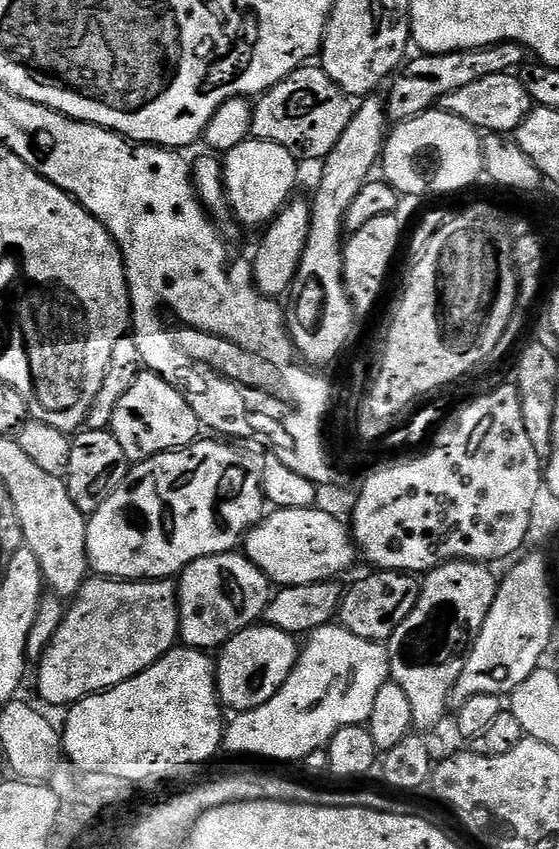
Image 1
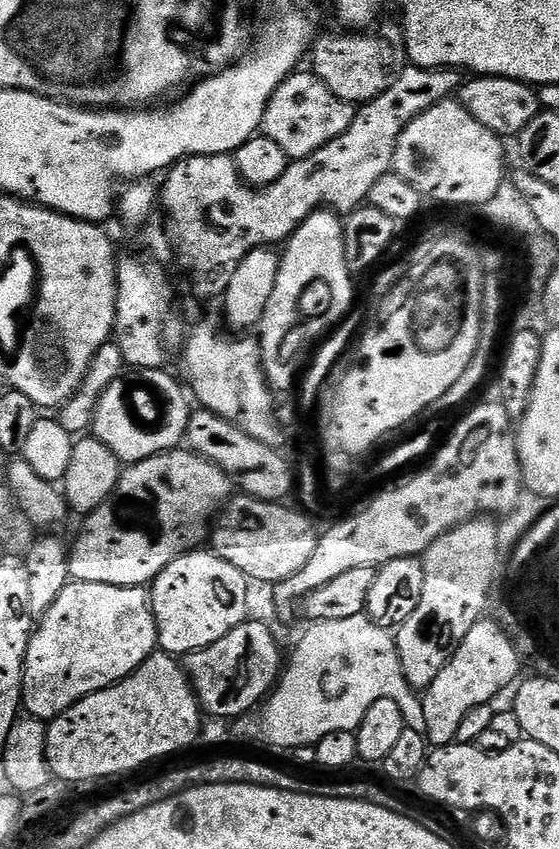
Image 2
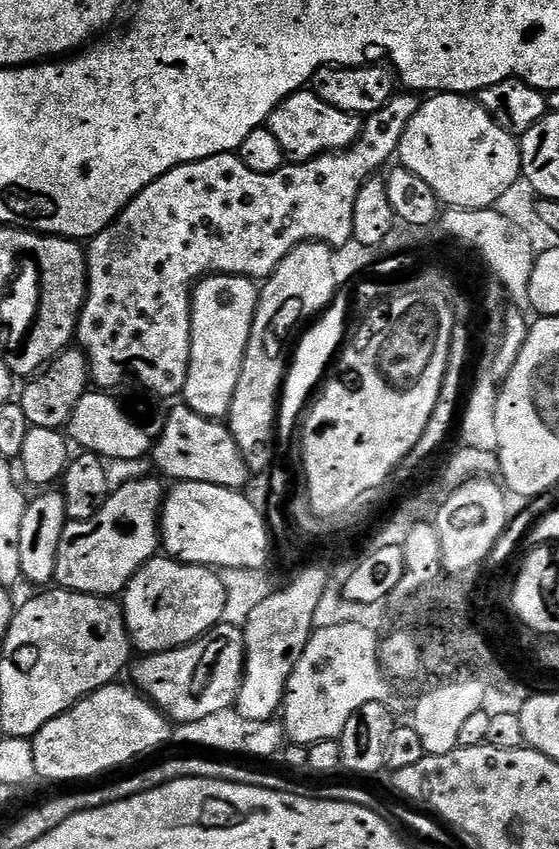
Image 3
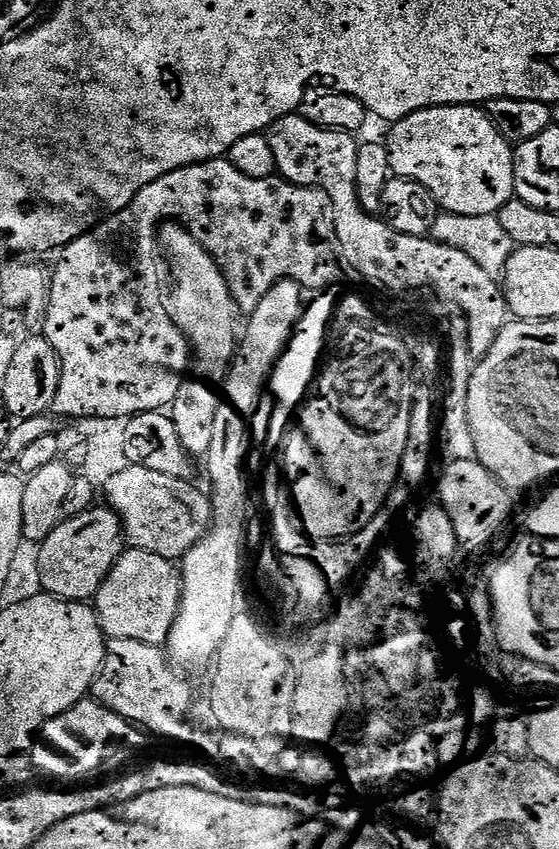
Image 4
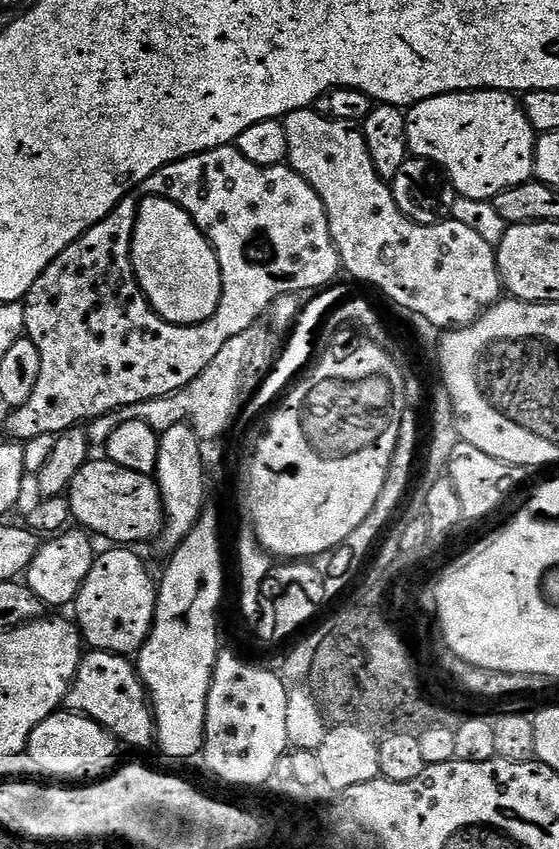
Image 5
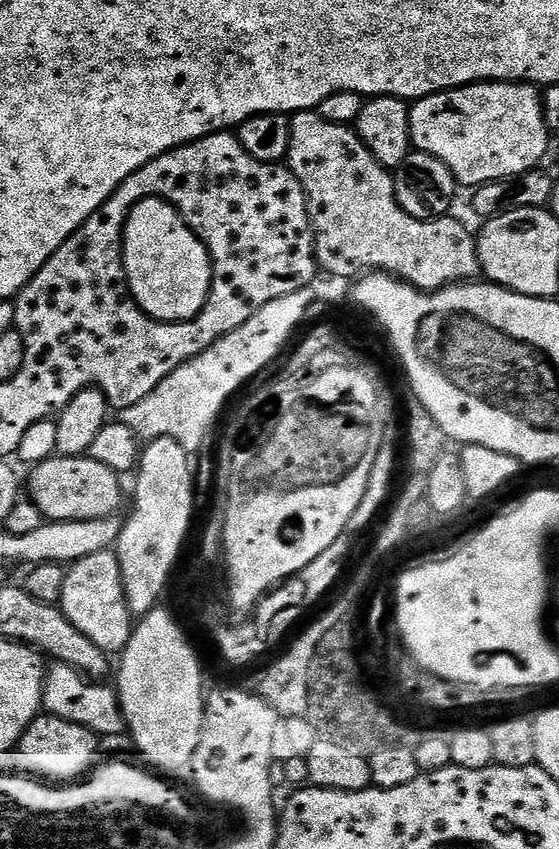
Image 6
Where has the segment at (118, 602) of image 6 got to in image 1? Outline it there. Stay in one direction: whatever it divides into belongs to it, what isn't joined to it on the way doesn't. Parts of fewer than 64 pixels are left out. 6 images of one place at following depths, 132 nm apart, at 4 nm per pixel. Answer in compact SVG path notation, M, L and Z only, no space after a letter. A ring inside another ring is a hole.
M239 551L198 558L178 577L179 639L190 648L219 649L234 634L253 627L263 617L273 592L268 575Z

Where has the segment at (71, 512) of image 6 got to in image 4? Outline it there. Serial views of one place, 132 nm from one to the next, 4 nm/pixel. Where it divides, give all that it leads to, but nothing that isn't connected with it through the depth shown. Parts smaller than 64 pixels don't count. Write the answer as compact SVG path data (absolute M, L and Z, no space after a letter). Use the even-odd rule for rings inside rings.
M137 464L111 477L107 503L119 516L127 543L138 550L150 550L150 554L180 562L212 527L209 493L195 488L192 482L182 476L157 474Z

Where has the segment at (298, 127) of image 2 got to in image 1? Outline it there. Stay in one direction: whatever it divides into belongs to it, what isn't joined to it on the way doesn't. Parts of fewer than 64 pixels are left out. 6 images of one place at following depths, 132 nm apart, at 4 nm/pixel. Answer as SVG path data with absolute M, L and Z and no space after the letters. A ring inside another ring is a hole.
M308 67L297 68L255 101L251 135L290 150L301 161L320 162L330 154L330 150L334 150L334 146L338 146L338 138L342 138L346 126L350 126L354 100L337 84L330 82L323 68Z

